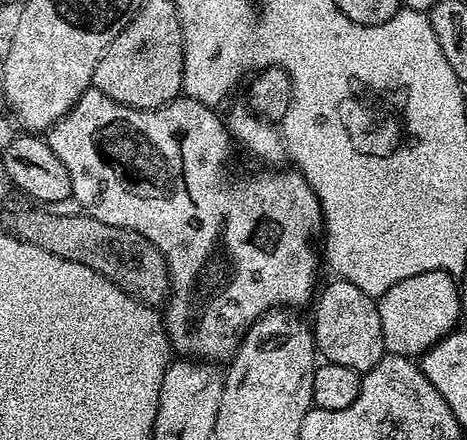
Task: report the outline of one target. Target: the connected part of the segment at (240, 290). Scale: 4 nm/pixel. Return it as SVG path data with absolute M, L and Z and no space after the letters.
M91 87L86 89L82 98L78 98L75 106L46 132L50 150L54 150L54 154L62 158L62 166L70 170L71 195L79 202L81 209L87 215L98 218L98 222L106 222L106 226L122 226L142 234L142 238L149 240L162 254L162 258L166 258L168 277L172 286L162 308L164 329L168 331L168 340L172 343L173 353L177 357L201 362L231 361L249 326L266 313L283 308L300 310L308 299L308 303L313 299L318 288L316 275L320 272L320 264L322 268L318 237L324 226L324 215L310 182L306 182L304 175L295 170L289 170L289 172L264 170L268 172L260 172L257 176L244 176L241 180L231 180L228 177L228 159L232 156L234 141L227 123L218 113L216 108L208 108L202 102L186 95L171 100L169 104L164 104L161 108L131 108L114 102L114 98L102 94L102 90Z

